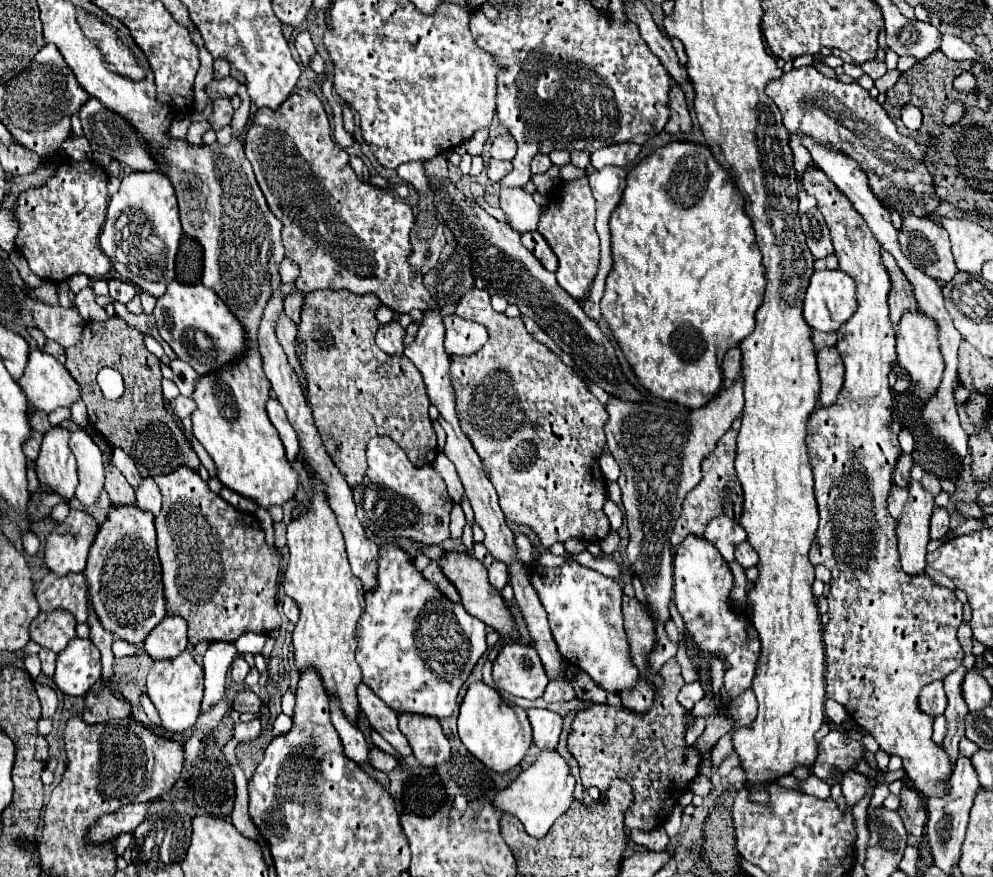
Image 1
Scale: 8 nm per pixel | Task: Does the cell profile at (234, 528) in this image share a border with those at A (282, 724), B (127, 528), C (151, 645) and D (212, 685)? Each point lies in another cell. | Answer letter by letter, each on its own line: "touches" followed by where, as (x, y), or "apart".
A: apart
B: touches (160, 566)
C: touches (185, 622)
D: touches (222, 640)

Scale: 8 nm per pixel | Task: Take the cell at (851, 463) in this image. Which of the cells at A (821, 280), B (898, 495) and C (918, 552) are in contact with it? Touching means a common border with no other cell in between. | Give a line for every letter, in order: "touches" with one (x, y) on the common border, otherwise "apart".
A: touches (855, 297)
B: touches (886, 504)
C: touches (898, 554)

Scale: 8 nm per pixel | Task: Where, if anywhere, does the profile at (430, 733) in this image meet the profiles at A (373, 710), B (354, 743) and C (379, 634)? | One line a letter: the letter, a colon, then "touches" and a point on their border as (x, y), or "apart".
A: touches (404, 735)
B: apart
C: touches (419, 714)

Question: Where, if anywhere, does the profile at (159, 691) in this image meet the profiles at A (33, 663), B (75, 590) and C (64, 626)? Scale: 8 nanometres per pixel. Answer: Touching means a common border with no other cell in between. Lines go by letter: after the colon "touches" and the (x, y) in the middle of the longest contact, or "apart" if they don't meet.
A: apart
B: apart
C: apart

